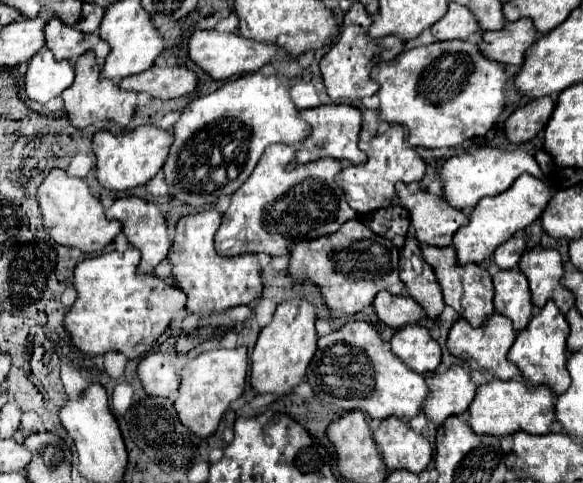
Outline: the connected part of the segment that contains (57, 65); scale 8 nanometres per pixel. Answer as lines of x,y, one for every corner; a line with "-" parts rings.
44,47
28,61
28,69
24,75
24,91
30,101
44,105
52,97
58,97
64,89
68,89
68,85
72,85
72,81
74,81
74,67
70,65
70,61
56,61
52,57
52,53

